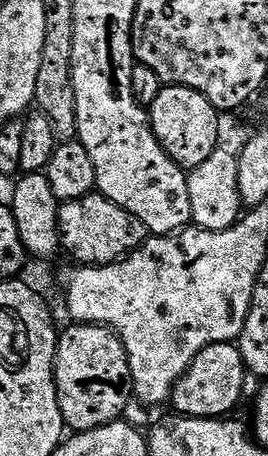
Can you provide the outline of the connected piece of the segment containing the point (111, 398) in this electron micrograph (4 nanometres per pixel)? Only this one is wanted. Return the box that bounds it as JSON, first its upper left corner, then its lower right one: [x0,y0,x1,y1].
[55,326,133,433]

